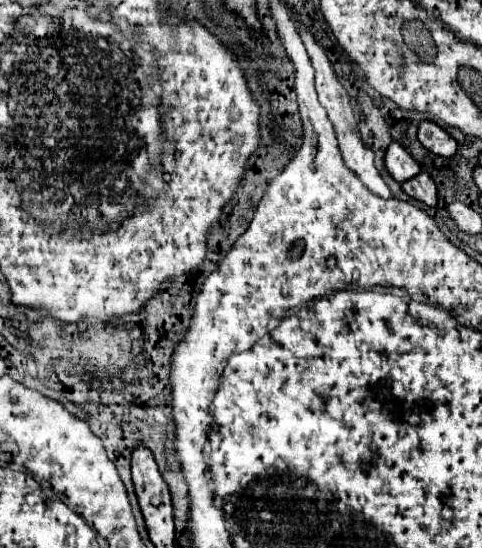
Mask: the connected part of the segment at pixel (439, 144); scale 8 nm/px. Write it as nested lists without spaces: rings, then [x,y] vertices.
[[[422,121],[420,127],[418,127],[418,141],[428,149],[432,151],[434,155],[440,155],[440,157],[454,157],[456,155],[456,141],[442,129],[438,127],[436,123],[432,121]]]

